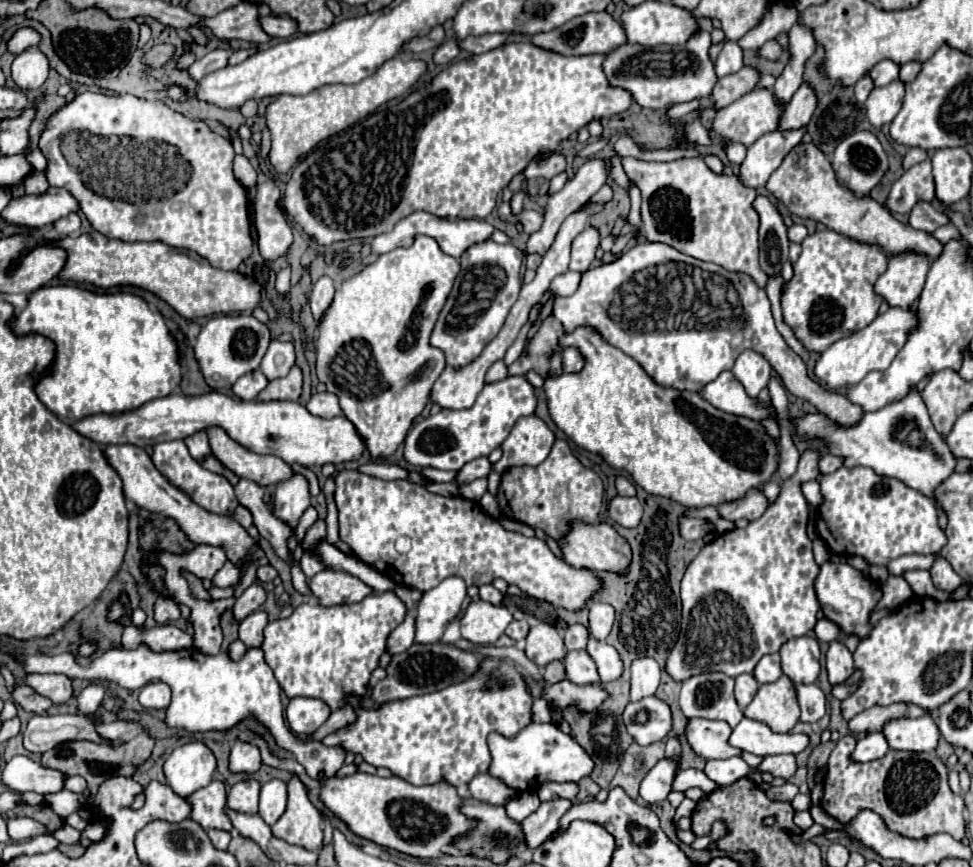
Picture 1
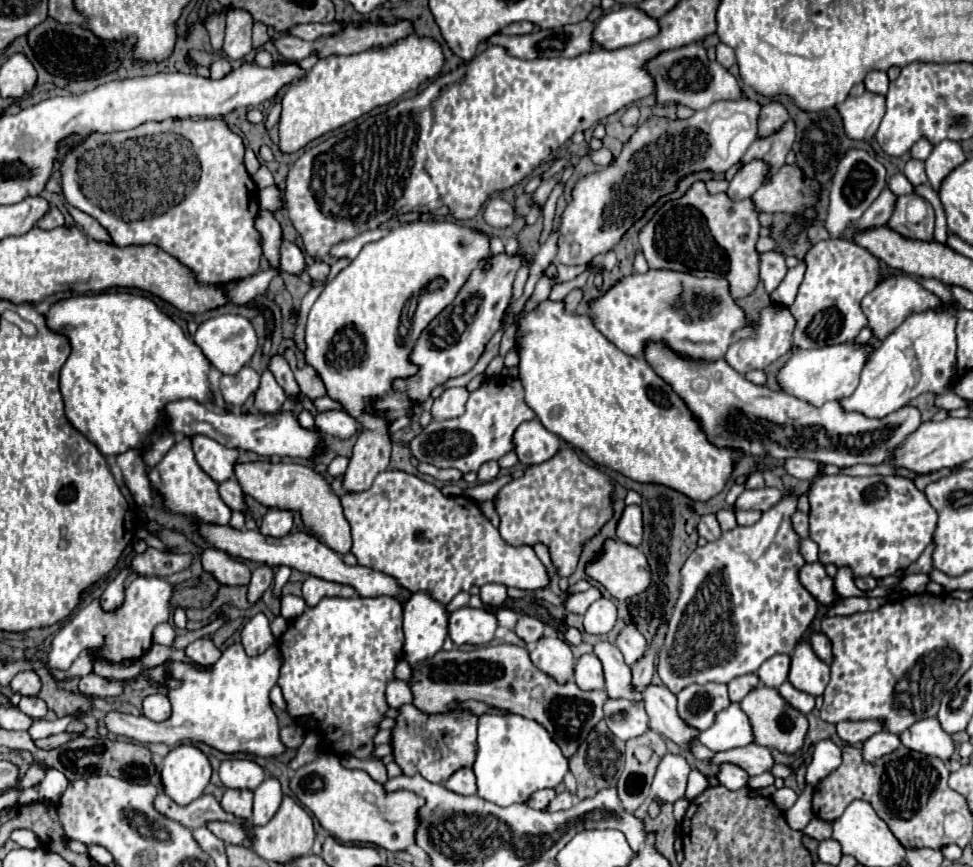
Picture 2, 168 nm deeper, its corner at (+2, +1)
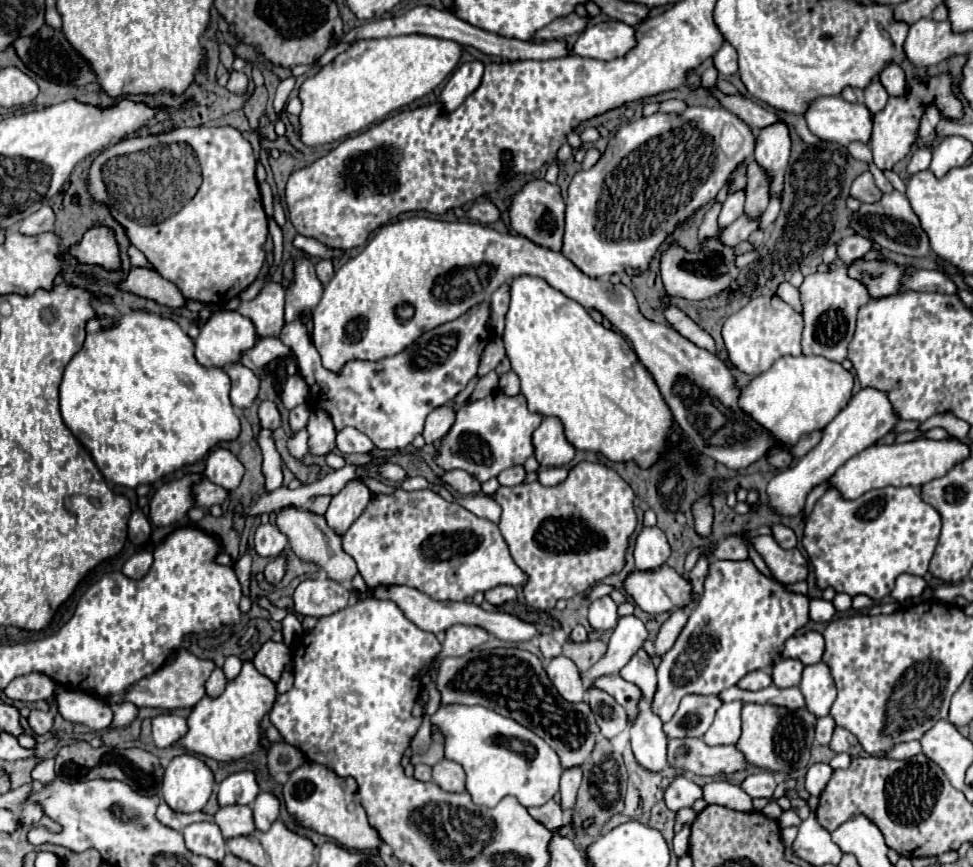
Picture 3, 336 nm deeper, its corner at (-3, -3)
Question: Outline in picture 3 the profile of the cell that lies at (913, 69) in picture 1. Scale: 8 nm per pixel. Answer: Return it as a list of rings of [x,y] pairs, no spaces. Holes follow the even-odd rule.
[[[889,64],[881,74],[879,74],[879,80],[883,84],[883,88],[887,90],[889,96],[901,96],[905,94],[905,72],[901,70],[899,64]]]

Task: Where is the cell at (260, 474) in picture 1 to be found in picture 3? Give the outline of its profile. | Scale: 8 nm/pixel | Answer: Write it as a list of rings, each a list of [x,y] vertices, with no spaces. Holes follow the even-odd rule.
[[[289,506],[289,508],[279,510],[277,526],[287,536],[289,544],[291,544],[291,550],[299,556],[299,560],[311,562],[311,564],[323,568],[331,580],[335,580],[335,582],[349,582],[357,574],[357,564],[341,548],[341,536],[337,536],[327,526],[323,516],[317,516],[317,514],[311,514],[307,510],[299,510],[295,506]]]

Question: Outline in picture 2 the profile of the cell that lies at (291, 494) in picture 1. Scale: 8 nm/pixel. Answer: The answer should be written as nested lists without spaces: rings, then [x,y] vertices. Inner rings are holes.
[[[268,510],[262,524],[260,524],[260,532],[264,536],[286,536],[294,526],[294,514],[292,510]]]

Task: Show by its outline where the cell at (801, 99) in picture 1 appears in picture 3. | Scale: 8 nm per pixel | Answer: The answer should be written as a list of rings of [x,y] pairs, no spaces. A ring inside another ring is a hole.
[[[757,162],[749,164],[747,170],[747,200],[745,200],[745,216],[749,216],[751,220],[759,220],[761,214],[765,212],[767,204],[769,204],[769,180],[765,176],[765,172],[759,168]]]

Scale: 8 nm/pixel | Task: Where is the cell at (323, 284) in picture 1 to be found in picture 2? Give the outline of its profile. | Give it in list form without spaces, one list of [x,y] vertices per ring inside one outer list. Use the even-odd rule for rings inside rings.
[[[314,262],[310,268],[308,268],[308,274],[312,278],[312,282],[324,282],[326,276],[330,272],[330,266],[324,264],[324,262]]]

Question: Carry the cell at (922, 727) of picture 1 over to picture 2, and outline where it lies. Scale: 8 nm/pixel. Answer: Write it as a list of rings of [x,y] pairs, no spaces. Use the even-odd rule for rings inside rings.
[[[936,718],[914,722],[908,730],[904,730],[904,734],[900,734],[900,742],[910,750],[942,758],[944,762],[948,762],[954,752],[952,738],[942,730]]]

